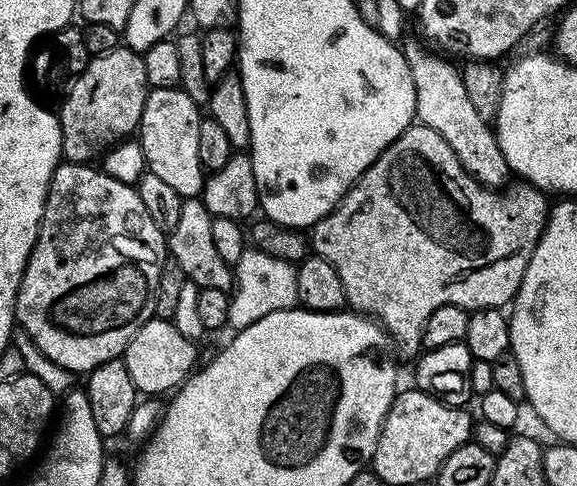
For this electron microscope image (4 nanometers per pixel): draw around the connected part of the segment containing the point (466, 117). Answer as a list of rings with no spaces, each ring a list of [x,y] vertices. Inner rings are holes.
[[[417,41],[411,42],[407,47],[404,46],[403,52],[409,64],[411,79],[415,83],[416,120],[439,131],[439,135],[447,139],[451,151],[455,151],[465,170],[480,185],[504,186],[510,180],[508,177],[511,177],[509,164],[507,159],[503,159],[503,151],[499,147],[496,132],[491,128],[490,122],[483,120],[479,116],[479,111],[475,111],[475,106],[471,104],[467,87],[463,87],[461,69],[453,66],[448,56],[440,52],[432,53]]]

